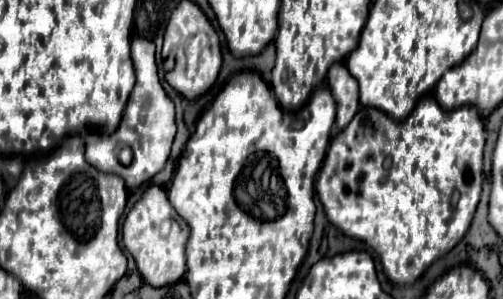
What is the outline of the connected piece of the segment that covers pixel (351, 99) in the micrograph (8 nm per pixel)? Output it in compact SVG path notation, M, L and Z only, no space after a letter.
M336 63L328 71L328 87L338 103L338 115L336 115L338 129L336 131L342 131L360 109L356 79L348 73L348 69L344 69L344 65Z

